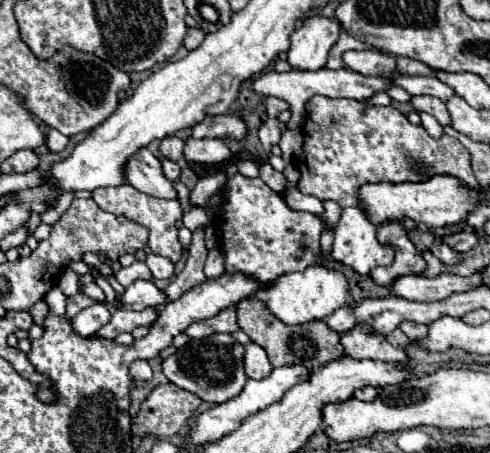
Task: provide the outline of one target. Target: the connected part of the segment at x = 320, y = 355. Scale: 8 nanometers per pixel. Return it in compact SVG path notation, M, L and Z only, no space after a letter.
M246 298L246 302L238 302L234 310L238 310L240 330L244 330L252 342L260 344L266 350L268 360L274 368L292 366L292 364L302 364L302 366L312 368L312 362L318 366L324 366L344 356L342 342L340 342L342 334L334 334L334 330L330 330L330 326L326 326L324 320L314 320L314 322L306 322L298 326L286 326L284 322L278 322L278 318L274 318L274 314L270 314L270 310L266 310L266 306L258 302L258 298Z

